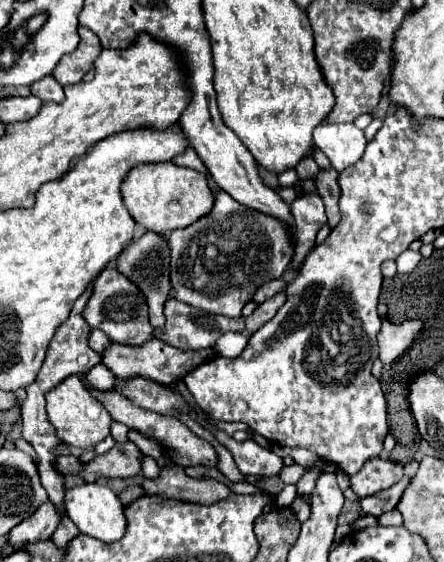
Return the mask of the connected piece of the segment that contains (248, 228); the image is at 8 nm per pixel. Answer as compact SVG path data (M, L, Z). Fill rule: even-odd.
M224 190L214 192L214 208L210 214L202 216L182 230L174 230L170 238L166 238L166 242L170 246L170 284L174 298L184 304L198 306L200 310L216 312L228 318L240 316L244 304L252 300L256 288L270 280L282 278L296 250L296 236L282 220L238 204Z

